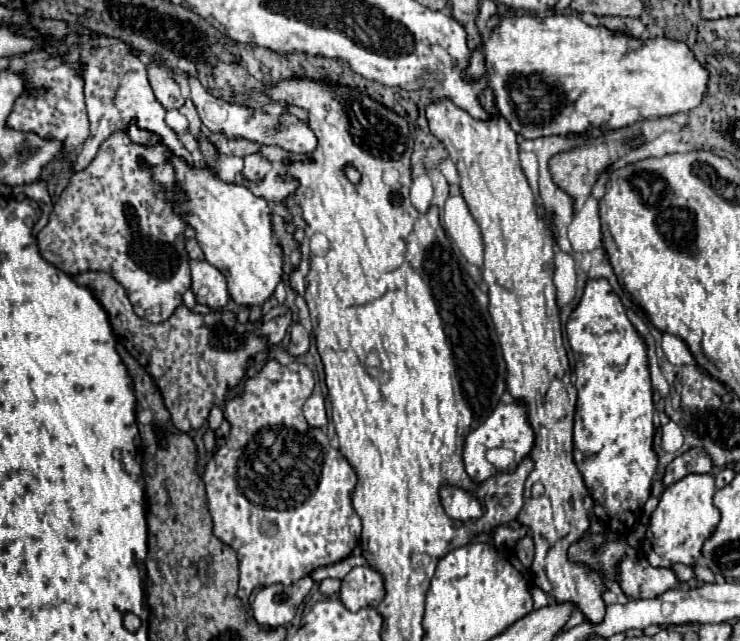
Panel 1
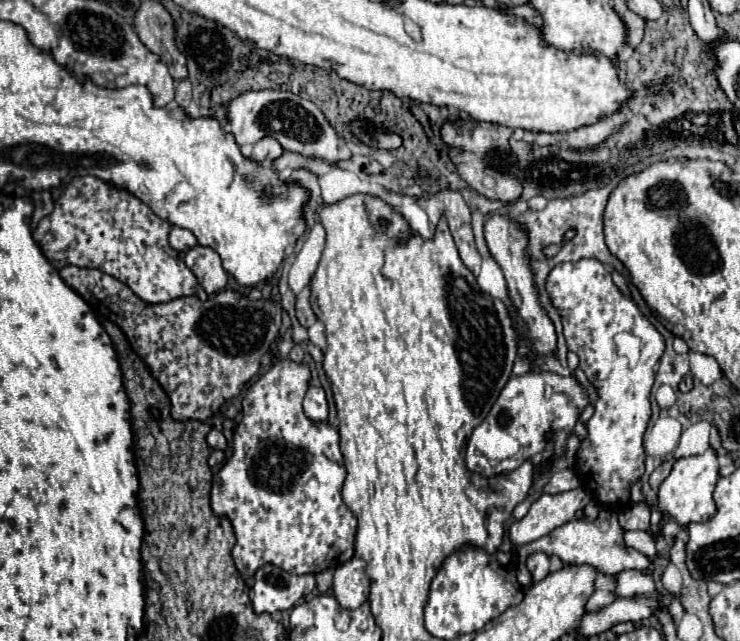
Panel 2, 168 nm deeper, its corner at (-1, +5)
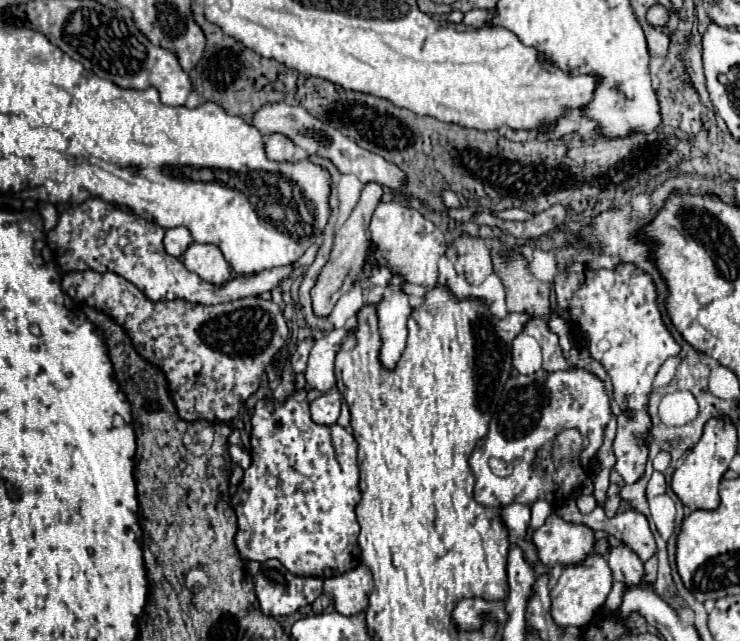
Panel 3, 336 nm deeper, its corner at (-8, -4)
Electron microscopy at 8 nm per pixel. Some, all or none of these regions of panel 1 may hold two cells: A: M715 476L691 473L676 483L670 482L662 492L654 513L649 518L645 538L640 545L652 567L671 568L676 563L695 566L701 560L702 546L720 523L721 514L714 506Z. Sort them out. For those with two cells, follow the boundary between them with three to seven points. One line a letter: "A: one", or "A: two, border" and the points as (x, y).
A: one

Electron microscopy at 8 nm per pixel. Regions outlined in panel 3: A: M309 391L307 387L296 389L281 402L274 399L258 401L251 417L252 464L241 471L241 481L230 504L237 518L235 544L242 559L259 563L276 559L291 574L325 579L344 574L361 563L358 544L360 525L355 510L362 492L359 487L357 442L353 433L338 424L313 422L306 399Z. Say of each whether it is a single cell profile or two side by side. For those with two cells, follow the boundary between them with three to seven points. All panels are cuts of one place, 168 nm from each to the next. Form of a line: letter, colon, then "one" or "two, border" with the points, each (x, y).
A: one

